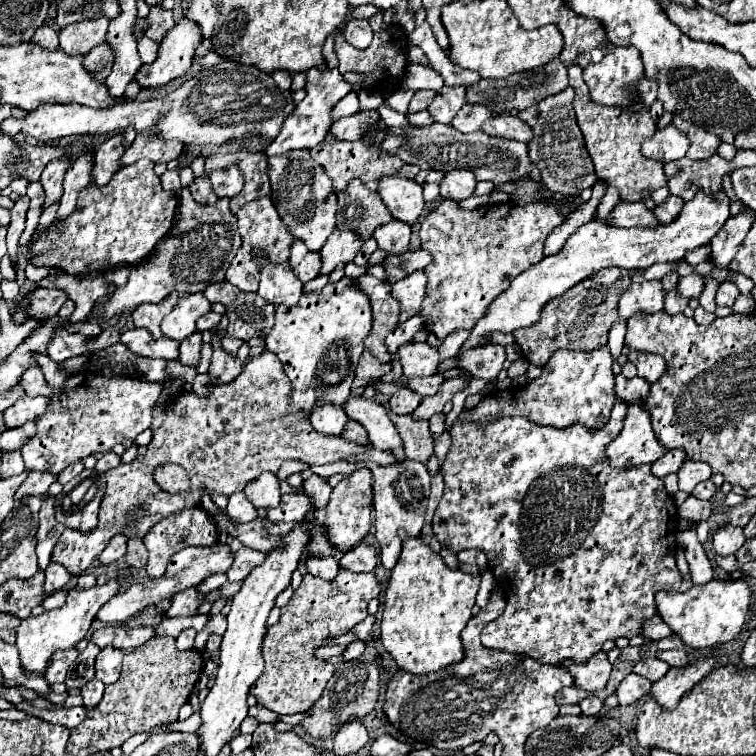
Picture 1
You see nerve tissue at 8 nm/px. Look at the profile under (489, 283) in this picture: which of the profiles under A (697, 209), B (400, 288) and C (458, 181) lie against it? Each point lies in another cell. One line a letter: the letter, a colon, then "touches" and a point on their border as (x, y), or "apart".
A: touches (503, 292)
B: touches (425, 291)
C: touches (451, 200)

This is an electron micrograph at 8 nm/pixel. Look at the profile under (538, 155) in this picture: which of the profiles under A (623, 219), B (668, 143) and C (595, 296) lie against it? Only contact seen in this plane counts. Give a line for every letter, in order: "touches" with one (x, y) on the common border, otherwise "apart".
A: apart
B: apart
C: apart

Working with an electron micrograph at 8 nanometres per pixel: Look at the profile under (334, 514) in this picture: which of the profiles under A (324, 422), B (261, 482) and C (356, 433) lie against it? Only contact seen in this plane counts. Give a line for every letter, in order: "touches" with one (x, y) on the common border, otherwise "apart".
A: apart
B: apart
C: apart

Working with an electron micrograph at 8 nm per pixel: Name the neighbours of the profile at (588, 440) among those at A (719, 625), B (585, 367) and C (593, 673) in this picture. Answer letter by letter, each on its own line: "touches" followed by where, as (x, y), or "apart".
A: touches (667, 590)
B: touches (542, 424)
C: touches (581, 662)

